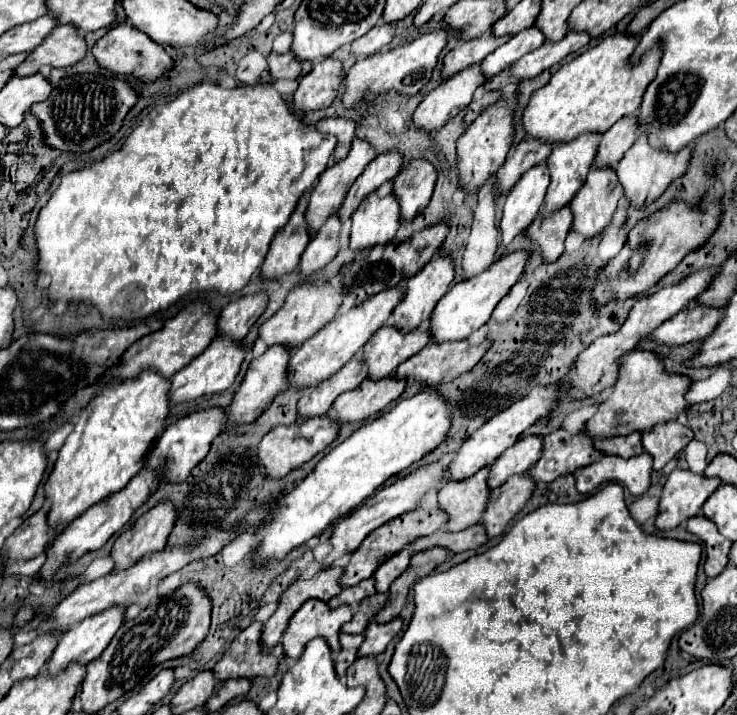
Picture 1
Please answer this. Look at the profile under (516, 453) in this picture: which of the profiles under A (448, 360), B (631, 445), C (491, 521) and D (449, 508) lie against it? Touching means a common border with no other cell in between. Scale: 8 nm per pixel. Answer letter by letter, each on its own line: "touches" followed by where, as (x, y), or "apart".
A: apart
B: apart
C: touches (509, 478)
D: touches (486, 478)

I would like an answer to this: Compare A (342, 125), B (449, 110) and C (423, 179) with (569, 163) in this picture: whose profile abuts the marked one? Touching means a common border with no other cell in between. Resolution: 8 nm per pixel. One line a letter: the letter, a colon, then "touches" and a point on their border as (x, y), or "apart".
A: apart
B: apart
C: apart

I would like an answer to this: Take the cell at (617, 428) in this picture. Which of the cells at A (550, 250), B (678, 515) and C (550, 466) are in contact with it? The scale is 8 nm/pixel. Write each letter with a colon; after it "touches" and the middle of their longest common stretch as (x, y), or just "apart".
A: apart
B: apart
C: touches (586, 434)

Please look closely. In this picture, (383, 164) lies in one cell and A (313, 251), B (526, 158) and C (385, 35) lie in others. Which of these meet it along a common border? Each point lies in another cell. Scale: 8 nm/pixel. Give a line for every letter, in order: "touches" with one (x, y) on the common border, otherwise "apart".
A: touches (339, 217)
B: apart
C: apart

